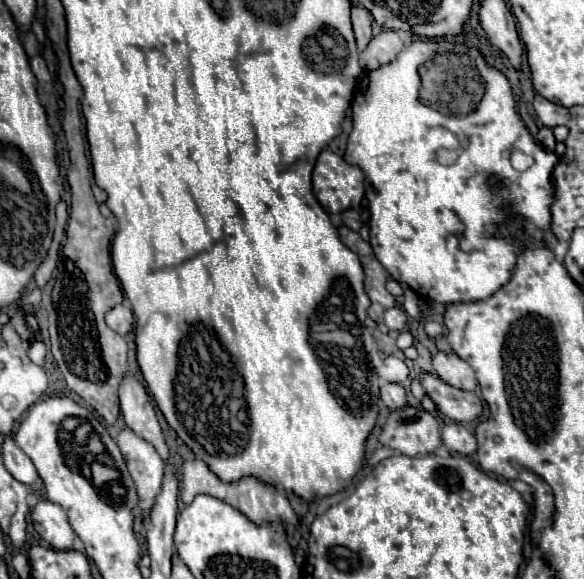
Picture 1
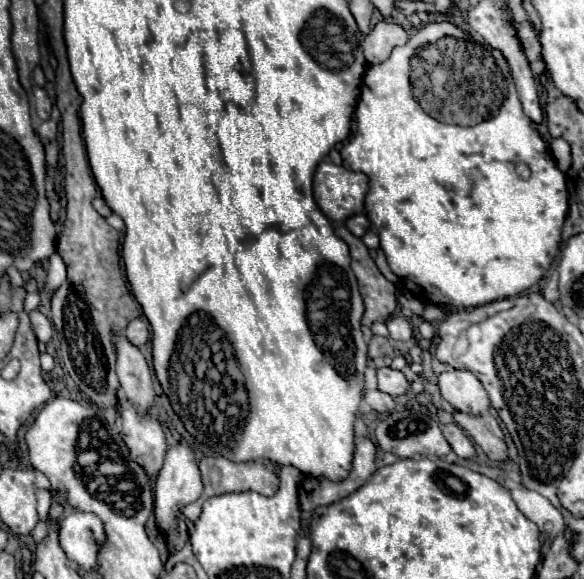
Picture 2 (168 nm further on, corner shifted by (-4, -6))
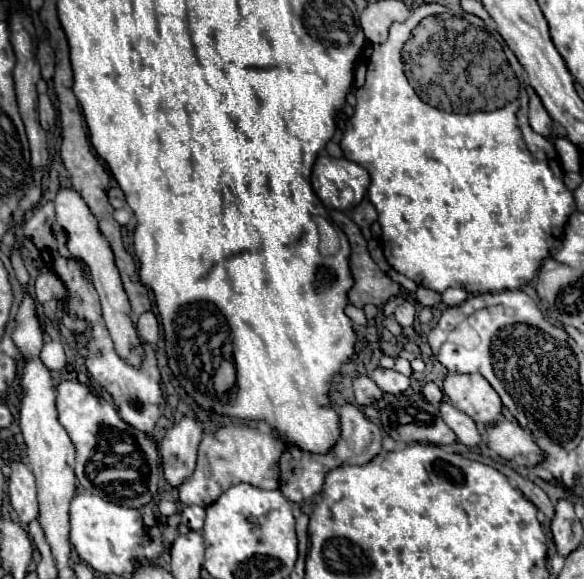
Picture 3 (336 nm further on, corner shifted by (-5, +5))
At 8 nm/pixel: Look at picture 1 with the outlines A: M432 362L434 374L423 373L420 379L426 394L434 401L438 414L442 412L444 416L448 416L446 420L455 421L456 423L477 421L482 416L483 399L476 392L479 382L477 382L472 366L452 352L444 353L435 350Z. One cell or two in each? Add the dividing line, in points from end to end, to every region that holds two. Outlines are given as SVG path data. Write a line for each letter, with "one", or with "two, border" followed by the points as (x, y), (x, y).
A: two, border (434, 374), (459, 389), (475, 391)

